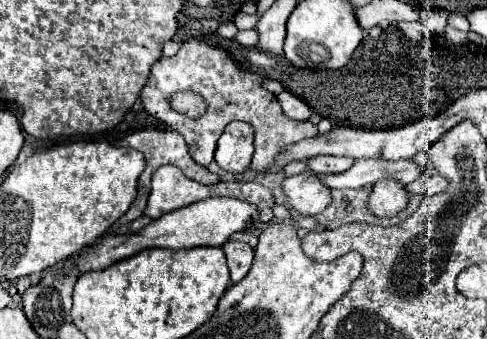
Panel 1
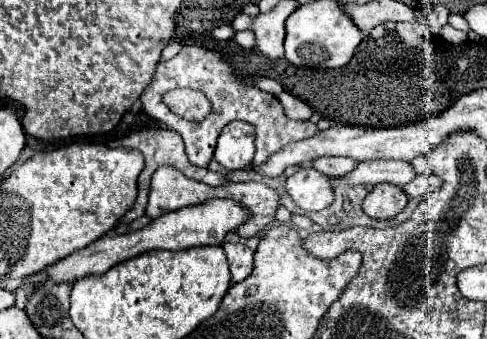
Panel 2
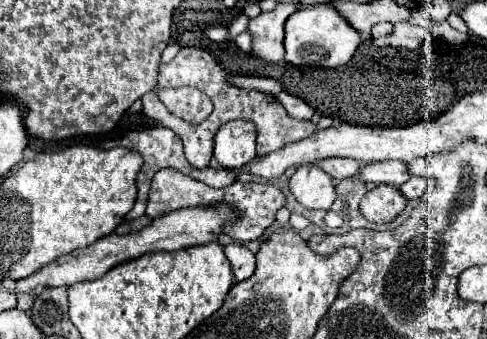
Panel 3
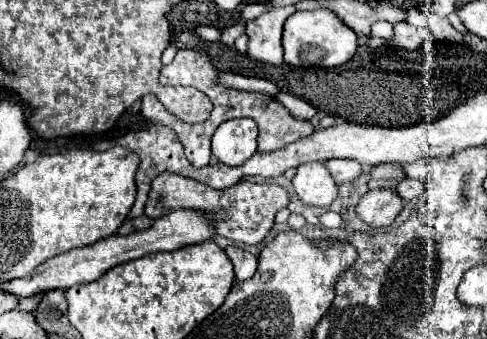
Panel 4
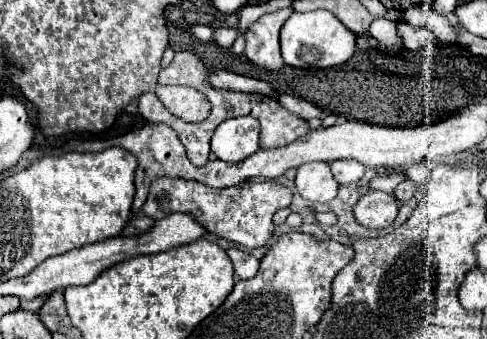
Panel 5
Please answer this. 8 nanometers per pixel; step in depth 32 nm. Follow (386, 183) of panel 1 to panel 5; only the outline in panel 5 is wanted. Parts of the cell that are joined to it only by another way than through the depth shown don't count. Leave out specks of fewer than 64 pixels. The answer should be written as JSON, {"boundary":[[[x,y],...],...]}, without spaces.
{"boundary":[[[370,190],[364,194],[356,204],[354,204],[354,218],[358,224],[376,230],[376,228],[386,228],[394,222],[398,214],[400,204],[392,200],[392,194],[380,192],[380,190]]]}

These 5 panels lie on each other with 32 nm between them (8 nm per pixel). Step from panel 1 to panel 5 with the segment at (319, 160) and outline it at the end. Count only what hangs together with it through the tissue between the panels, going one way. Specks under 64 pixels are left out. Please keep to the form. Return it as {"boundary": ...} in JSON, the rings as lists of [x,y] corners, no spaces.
{"boundary":[[[336,160],[336,162],[330,162],[330,168],[338,184],[354,184],[366,172],[366,166],[360,164],[358,160]]]}

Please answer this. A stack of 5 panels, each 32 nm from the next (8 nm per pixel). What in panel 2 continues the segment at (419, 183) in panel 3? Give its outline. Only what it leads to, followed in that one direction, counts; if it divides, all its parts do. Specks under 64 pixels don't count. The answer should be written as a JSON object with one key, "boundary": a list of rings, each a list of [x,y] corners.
{"boundary":[[[416,176],[414,180],[410,180],[408,184],[402,186],[404,194],[408,198],[418,198],[418,196],[424,196],[426,192],[430,190],[436,190],[440,188],[440,180],[436,180],[436,176]]]}

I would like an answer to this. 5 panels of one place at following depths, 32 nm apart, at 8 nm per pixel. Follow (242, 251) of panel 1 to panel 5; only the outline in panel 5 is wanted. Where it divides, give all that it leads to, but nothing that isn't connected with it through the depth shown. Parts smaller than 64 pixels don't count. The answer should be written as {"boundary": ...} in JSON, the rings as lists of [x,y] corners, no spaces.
{"boundary":[[[230,248],[228,256],[230,256],[230,260],[234,264],[234,272],[240,280],[248,280],[258,272],[258,266],[260,266],[258,258],[254,258],[254,256],[238,250],[238,248]]]}

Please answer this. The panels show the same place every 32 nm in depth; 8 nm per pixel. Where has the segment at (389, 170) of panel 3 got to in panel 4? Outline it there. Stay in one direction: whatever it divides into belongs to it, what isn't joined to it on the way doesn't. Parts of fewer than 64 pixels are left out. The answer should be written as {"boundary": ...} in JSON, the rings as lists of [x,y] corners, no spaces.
{"boundary":[[[384,164],[384,166],[376,166],[376,168],[370,168],[370,178],[378,180],[378,178],[396,178],[396,180],[404,180],[406,174],[400,166],[392,166],[392,164]]]}

